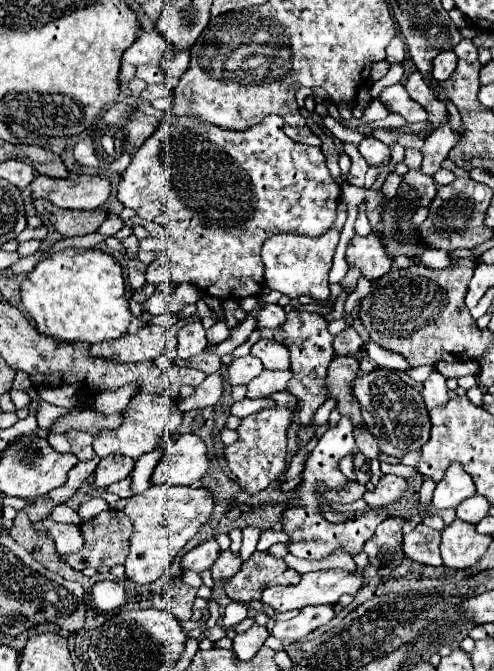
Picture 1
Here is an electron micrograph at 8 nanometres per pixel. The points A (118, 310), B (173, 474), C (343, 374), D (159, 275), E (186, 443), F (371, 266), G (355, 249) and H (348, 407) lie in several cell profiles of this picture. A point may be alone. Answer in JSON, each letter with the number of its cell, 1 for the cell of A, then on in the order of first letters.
{"A":1,"B":2,"C":3,"D":4,"E":2,"F":5,"G":5,"H":3}

